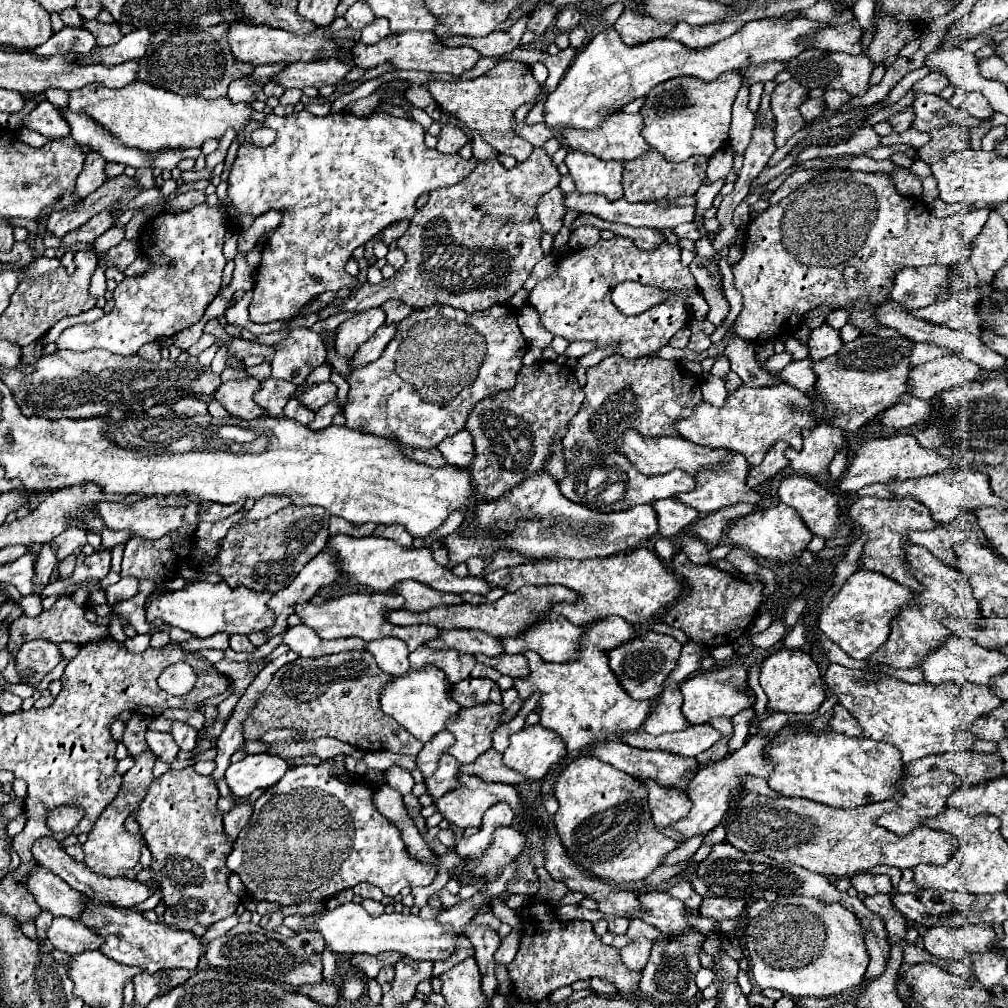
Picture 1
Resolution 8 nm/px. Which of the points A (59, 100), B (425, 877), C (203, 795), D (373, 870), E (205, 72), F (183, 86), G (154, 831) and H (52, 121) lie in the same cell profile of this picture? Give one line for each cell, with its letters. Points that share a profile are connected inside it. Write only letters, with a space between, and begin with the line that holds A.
A
B D
C G
E F
H

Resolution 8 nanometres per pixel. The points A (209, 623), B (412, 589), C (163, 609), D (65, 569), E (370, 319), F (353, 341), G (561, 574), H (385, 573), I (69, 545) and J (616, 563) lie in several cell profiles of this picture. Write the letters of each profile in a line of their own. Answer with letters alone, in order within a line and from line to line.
A C
B
D
E F
G J
H
I

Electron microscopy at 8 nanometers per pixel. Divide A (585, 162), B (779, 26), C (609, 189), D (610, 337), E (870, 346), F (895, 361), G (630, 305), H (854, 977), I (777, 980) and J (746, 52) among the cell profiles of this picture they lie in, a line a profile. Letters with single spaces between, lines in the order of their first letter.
A C
B J
D
E F
G
H I

